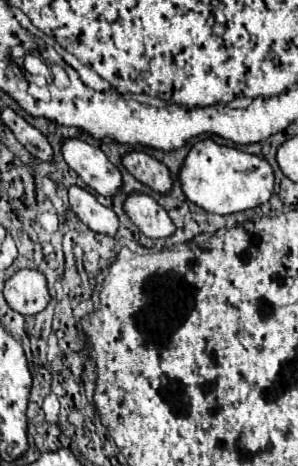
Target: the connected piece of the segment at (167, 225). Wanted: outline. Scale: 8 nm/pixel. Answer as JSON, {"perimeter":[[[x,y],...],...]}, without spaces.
{"perimeter":[[[130,193],[124,201],[124,211],[146,237],[160,239],[174,233],[174,223],[166,209],[146,193]]]}

